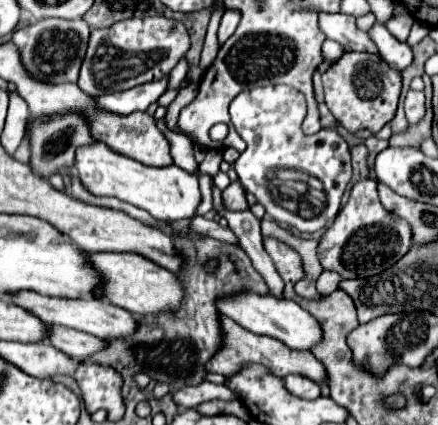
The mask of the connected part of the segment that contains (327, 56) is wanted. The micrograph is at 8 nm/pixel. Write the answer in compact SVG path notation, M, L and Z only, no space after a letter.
M326 39L324 45L322 45L322 57L326 63L332 63L336 61L340 55L344 55L344 47L335 41Z

